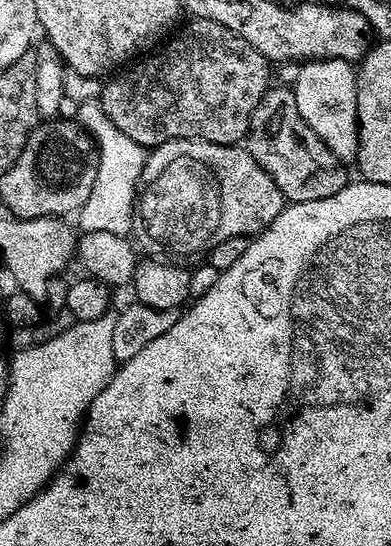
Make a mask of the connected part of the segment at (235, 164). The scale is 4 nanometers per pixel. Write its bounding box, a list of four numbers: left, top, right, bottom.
[137,141,285,257]

